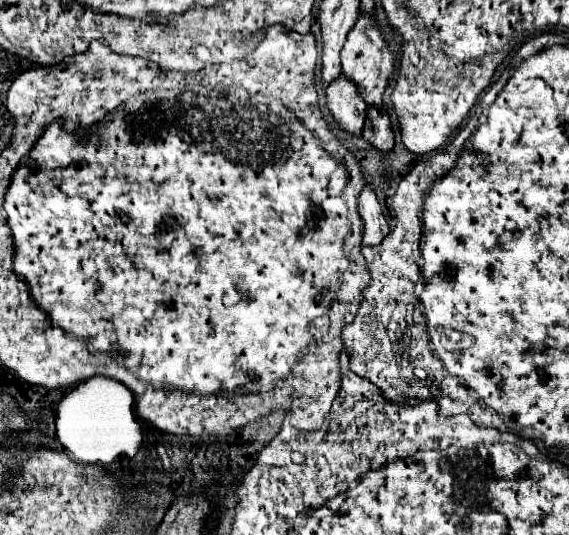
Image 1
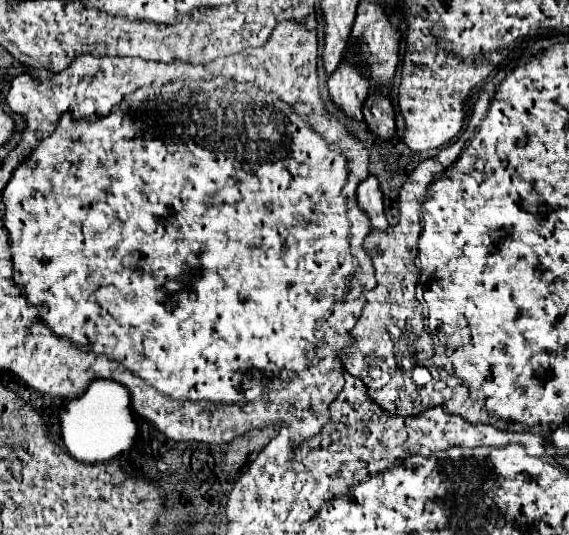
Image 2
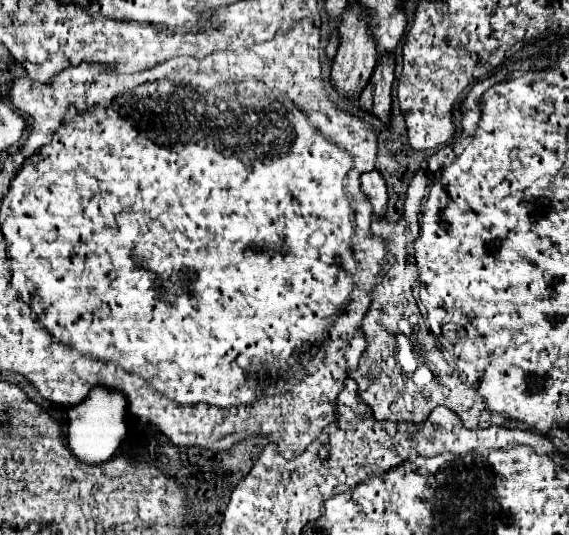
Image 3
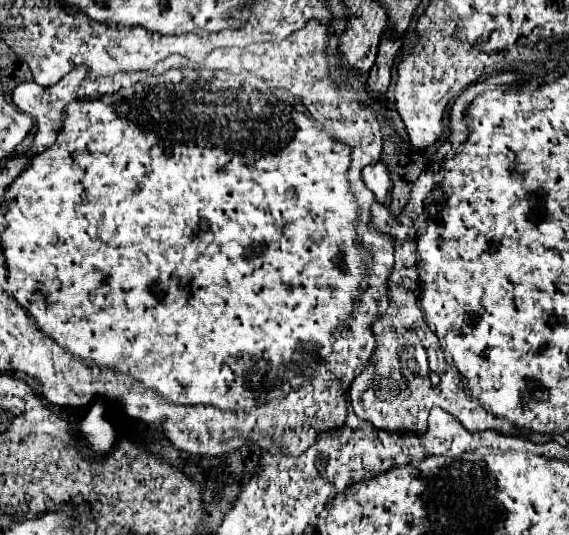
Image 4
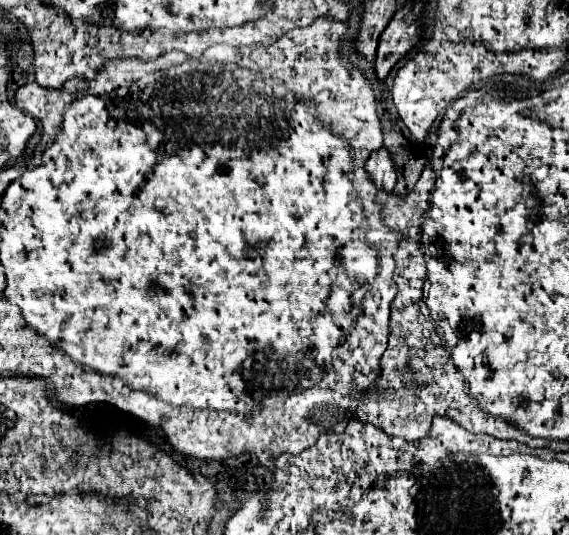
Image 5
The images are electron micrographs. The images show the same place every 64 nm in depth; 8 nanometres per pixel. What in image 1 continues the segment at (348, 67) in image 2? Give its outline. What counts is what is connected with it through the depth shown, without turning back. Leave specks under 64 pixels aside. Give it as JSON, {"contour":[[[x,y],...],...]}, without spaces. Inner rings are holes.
{"contour":[[[340,76],[336,82],[332,82],[326,88],[326,104],[342,130],[354,136],[362,132],[366,118],[366,104],[358,94],[358,88],[350,80]]]}

